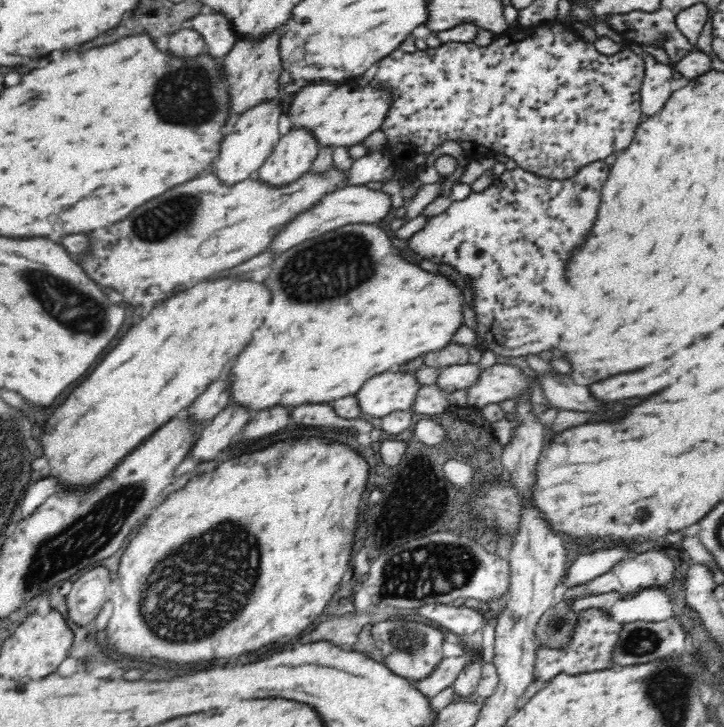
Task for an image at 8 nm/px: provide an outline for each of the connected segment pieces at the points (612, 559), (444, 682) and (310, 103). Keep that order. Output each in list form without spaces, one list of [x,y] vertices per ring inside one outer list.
[[[626,546],[614,547],[578,555],[572,566],[566,571],[567,577],[562,584],[567,587],[577,585],[608,572],[620,559],[627,558]]]
[[[480,650],[466,653],[459,658],[442,658],[426,678],[422,678],[422,680],[408,679],[408,683],[422,696],[434,698],[444,689],[452,688],[462,667],[465,667],[468,661],[476,658],[482,658]]]
[[[359,78],[339,84],[304,85],[290,100],[286,116],[290,120],[290,130],[304,129],[314,136],[320,148],[350,148],[364,138],[380,130],[382,119],[389,107],[389,96],[385,90],[375,86],[360,86]]]

